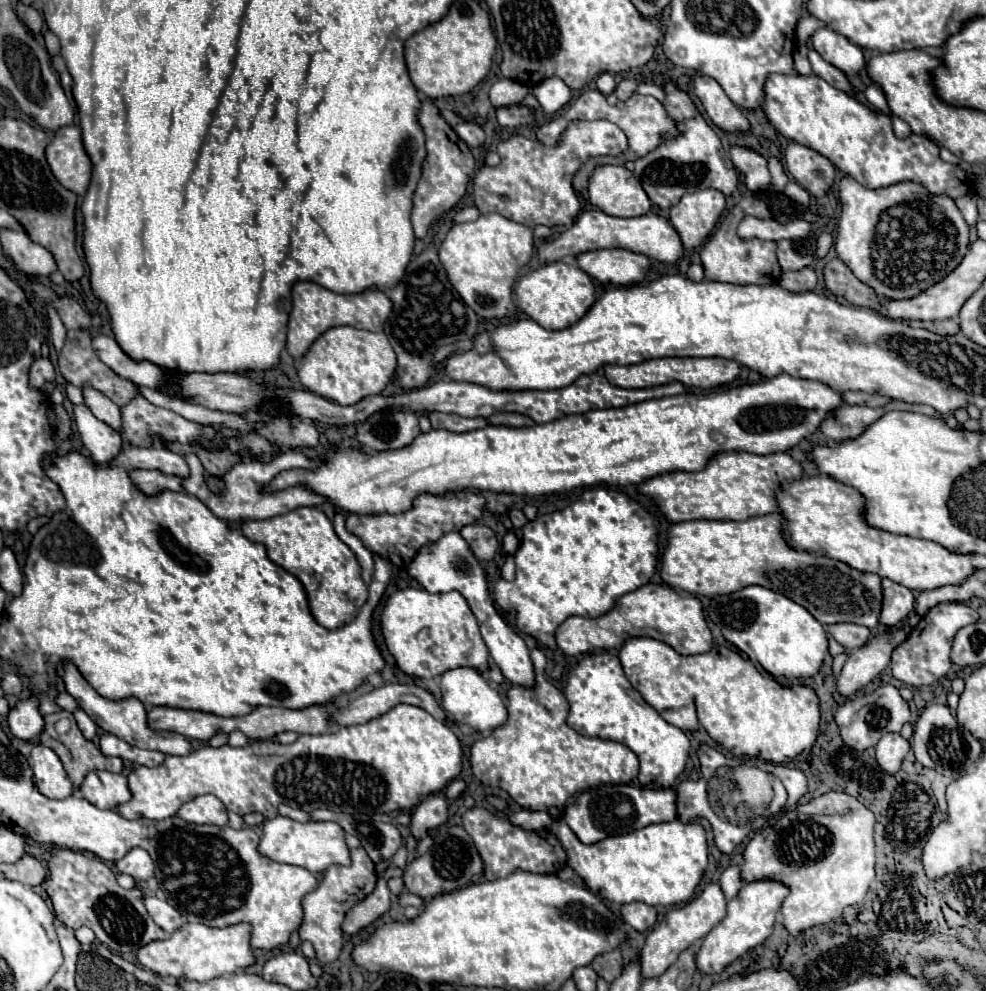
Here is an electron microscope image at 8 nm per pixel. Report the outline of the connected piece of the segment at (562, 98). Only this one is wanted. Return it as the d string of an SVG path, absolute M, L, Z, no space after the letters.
M549 77L549 79L545 79L545 81L541 81L539 85L533 87L533 95L541 103L543 111L553 115L553 113L557 113L559 109L563 109L569 103L571 89L565 85L563 79Z

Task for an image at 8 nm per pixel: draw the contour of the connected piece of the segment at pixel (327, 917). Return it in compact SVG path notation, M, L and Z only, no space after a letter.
M351 849L351 865L343 867L343 865L333 865L325 871L319 887L311 893L307 893L303 897L303 923L299 929L299 935L303 941L313 943L315 951L317 951L317 959L321 963L331 963L339 957L341 947L343 947L343 931L341 931L341 923L345 919L345 913L359 903L361 899L365 899L373 887L377 883L377 873L375 873L375 865L369 859L369 855L365 853L365 849Z

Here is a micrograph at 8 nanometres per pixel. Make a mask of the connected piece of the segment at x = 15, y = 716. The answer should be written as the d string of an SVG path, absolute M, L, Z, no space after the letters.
M33 695L31 699L21 699L17 703L17 707L13 707L9 711L7 725L9 725L11 735L17 739L31 741L31 739L39 737L45 721L41 721L41 715L37 709L37 695Z

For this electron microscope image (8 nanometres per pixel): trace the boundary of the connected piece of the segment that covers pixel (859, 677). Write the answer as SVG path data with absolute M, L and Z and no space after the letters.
M899 627L895 633L877 635L861 649L853 649L837 677L837 693L841 697L849 697L871 683L887 667L893 649L905 641L907 633L907 627Z

